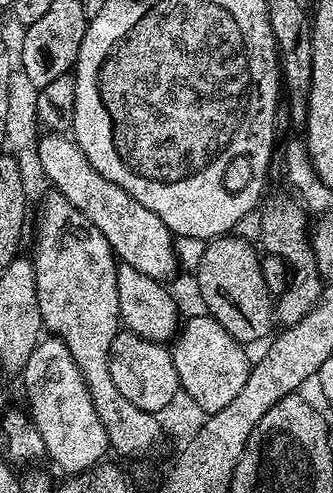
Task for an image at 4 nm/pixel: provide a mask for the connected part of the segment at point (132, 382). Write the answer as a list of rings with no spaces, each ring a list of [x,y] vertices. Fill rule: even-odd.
[[[121,331],[116,334],[110,347],[108,366],[110,376],[114,378],[114,387],[118,387],[118,391],[122,391],[122,395],[134,403],[134,407],[147,413],[160,412],[174,393],[181,390],[171,348],[158,341],[142,339],[142,335],[137,333]]]

